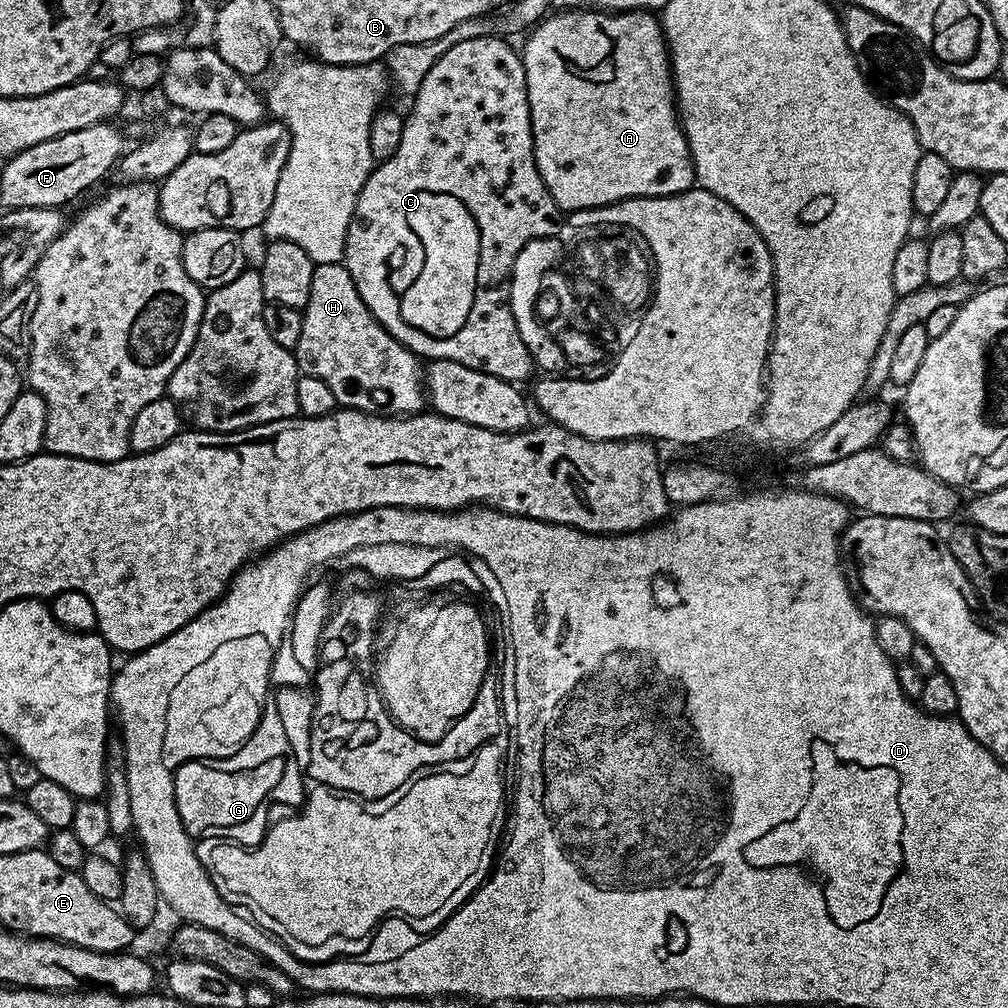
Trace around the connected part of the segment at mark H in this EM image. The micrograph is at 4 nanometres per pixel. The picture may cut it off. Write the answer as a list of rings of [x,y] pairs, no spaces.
[[[343,263],[316,265],[314,278],[310,282],[310,298],[302,311],[304,314],[302,318],[302,338],[298,338],[298,346],[294,350],[297,369],[299,369],[303,375],[322,378],[322,382],[326,382],[326,386],[330,386],[330,390],[334,393],[334,398],[340,408],[353,408],[359,412],[374,412],[378,416],[411,416],[425,411],[426,389],[424,387],[424,373],[422,371],[421,357],[417,356],[415,352],[411,352],[405,344],[398,343],[397,340],[377,322],[374,318],[374,314],[370,314],[366,302],[362,302],[362,298],[358,294],[358,286],[354,286],[354,278],[350,278],[350,270],[346,270]]]

